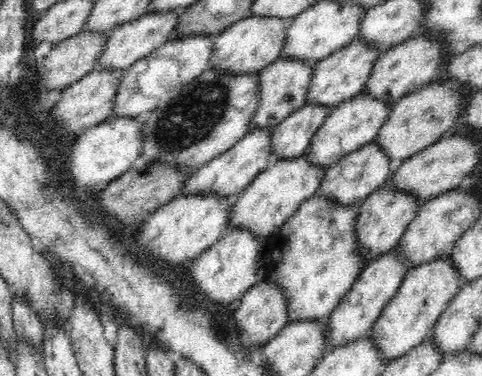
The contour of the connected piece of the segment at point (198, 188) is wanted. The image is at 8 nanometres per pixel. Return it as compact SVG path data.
M267 127L267 129L251 128L231 149L217 155L189 176L183 184L181 194L207 195L207 193L214 193L219 197L234 200L255 179L255 176L271 163L271 129L271 127Z

